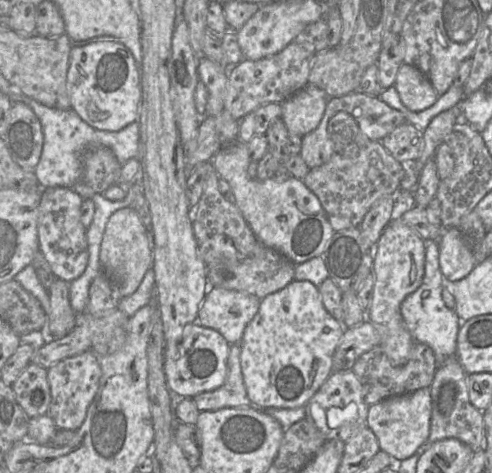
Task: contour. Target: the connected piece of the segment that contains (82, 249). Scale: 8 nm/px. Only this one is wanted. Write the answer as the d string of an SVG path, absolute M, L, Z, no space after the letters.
M44 188L38 211L39 250L48 262L56 278L68 283L80 277L88 263L88 245L86 230L80 220L80 208L83 198L71 188Z

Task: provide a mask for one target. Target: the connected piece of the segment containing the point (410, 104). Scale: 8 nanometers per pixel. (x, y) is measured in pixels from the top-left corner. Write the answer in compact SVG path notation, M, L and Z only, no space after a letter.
M403 63L396 76L394 87L401 102L413 112L431 107L438 95L429 79L417 67Z

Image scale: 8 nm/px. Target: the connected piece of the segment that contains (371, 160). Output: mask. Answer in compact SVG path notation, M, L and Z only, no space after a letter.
M338 112L329 120L327 132L334 144L333 155L327 163L309 169L303 182L317 196L332 229L334 232L338 232L358 227L370 207L377 200L389 195L395 196L400 190L404 168L403 164L396 161L384 148L381 141L368 139L359 129L355 119L346 112Z

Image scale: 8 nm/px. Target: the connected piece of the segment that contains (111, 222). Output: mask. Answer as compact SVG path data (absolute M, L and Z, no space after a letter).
M133 208L118 209L109 217L100 246L99 260L101 271L118 286L123 297L133 294L146 272L153 268L153 255L146 228Z

